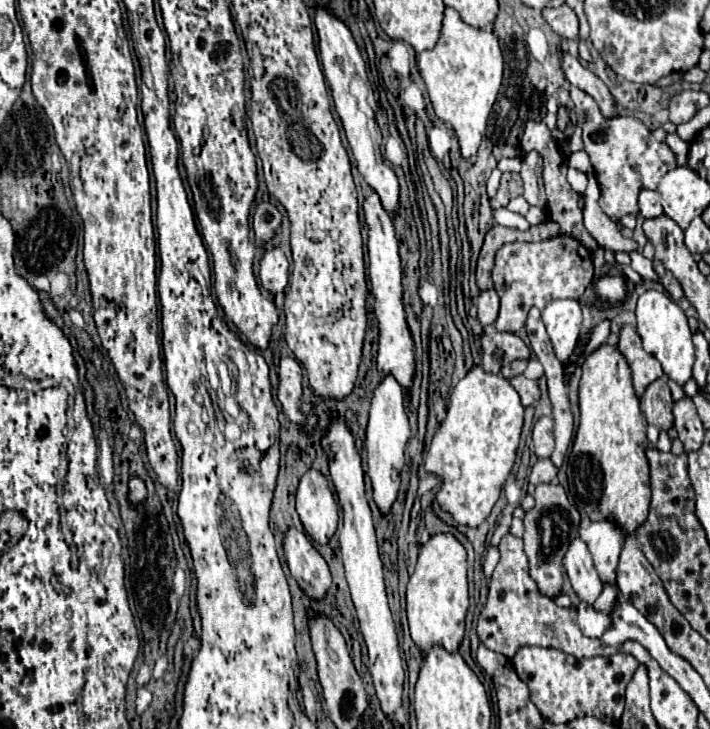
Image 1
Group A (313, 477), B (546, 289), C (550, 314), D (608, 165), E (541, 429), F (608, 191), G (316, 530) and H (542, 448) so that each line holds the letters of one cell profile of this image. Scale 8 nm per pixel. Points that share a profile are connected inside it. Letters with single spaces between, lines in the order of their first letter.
A G
B
C
D F
E H

